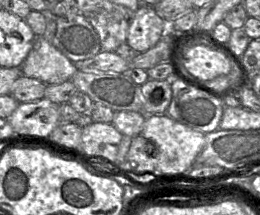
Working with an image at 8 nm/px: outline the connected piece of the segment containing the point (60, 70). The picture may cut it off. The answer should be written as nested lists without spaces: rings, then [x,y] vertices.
[[[44,37],[36,38],[31,51],[20,66],[20,74],[35,78],[46,85],[71,80],[76,71],[76,64]]]

